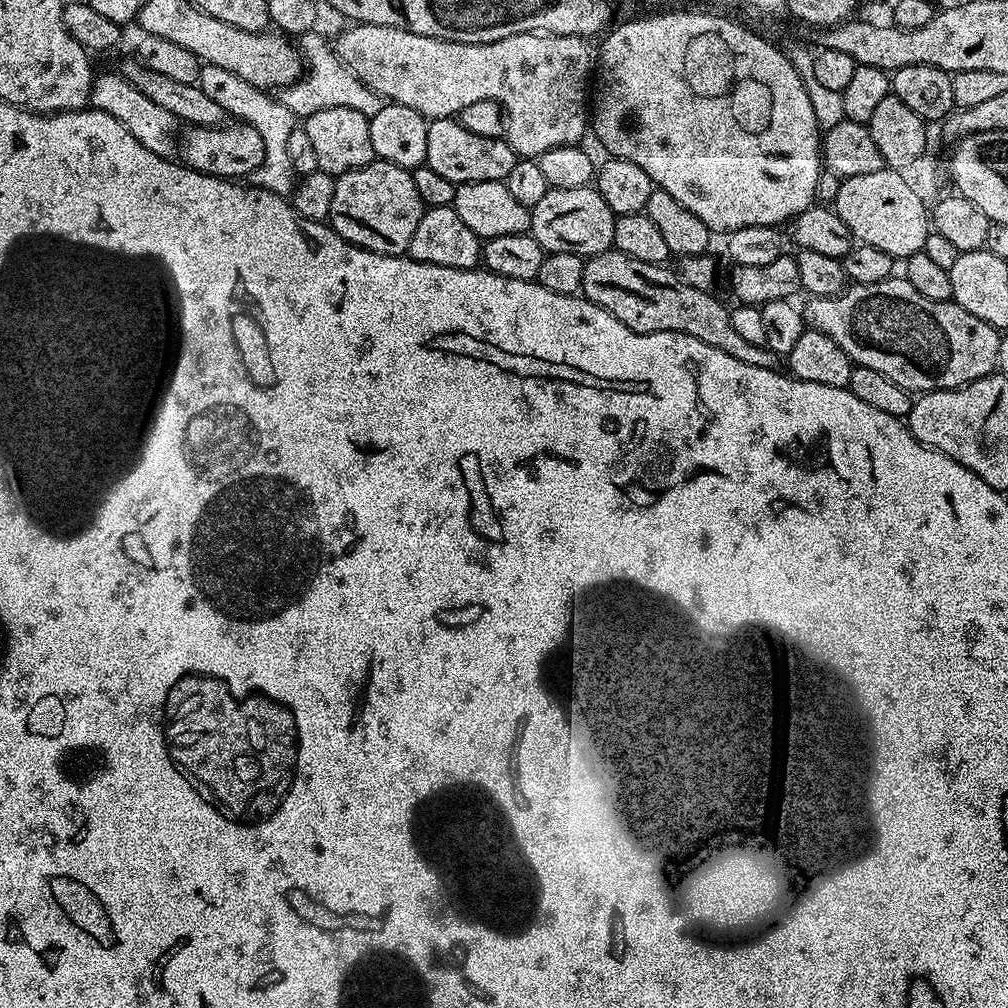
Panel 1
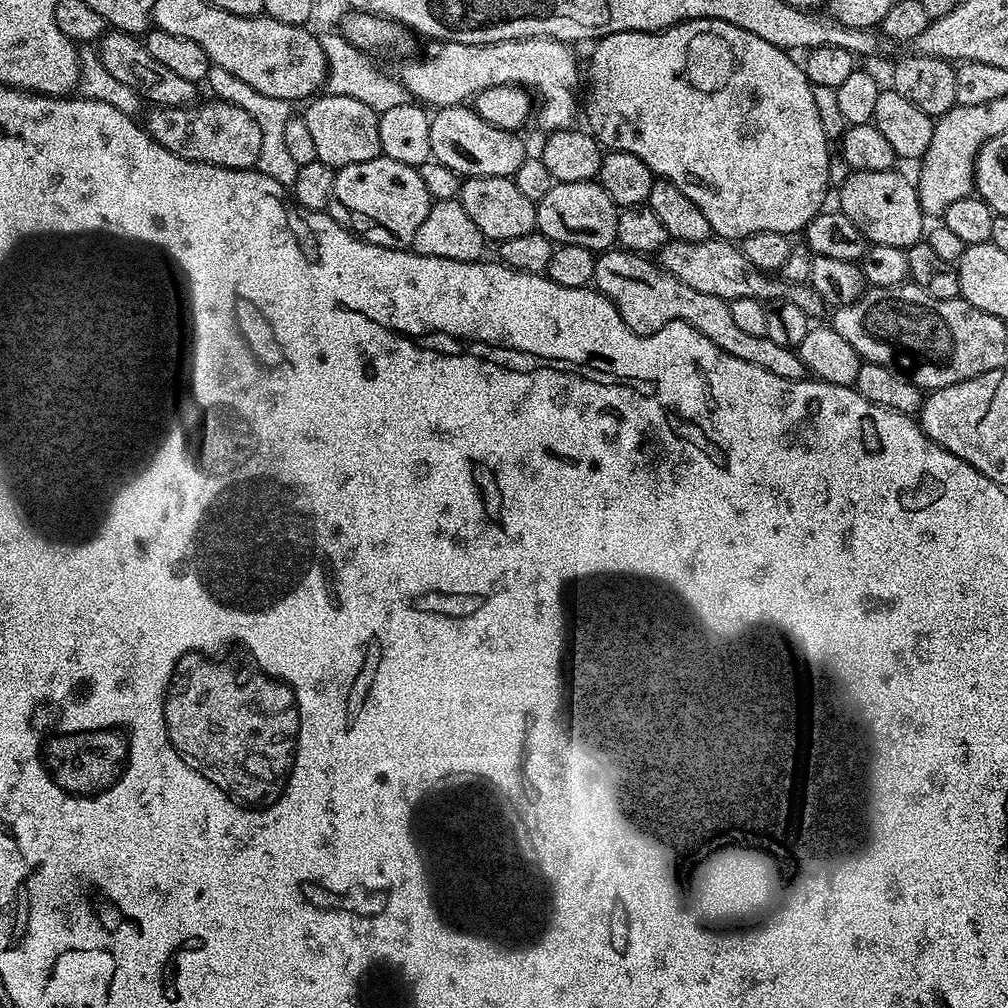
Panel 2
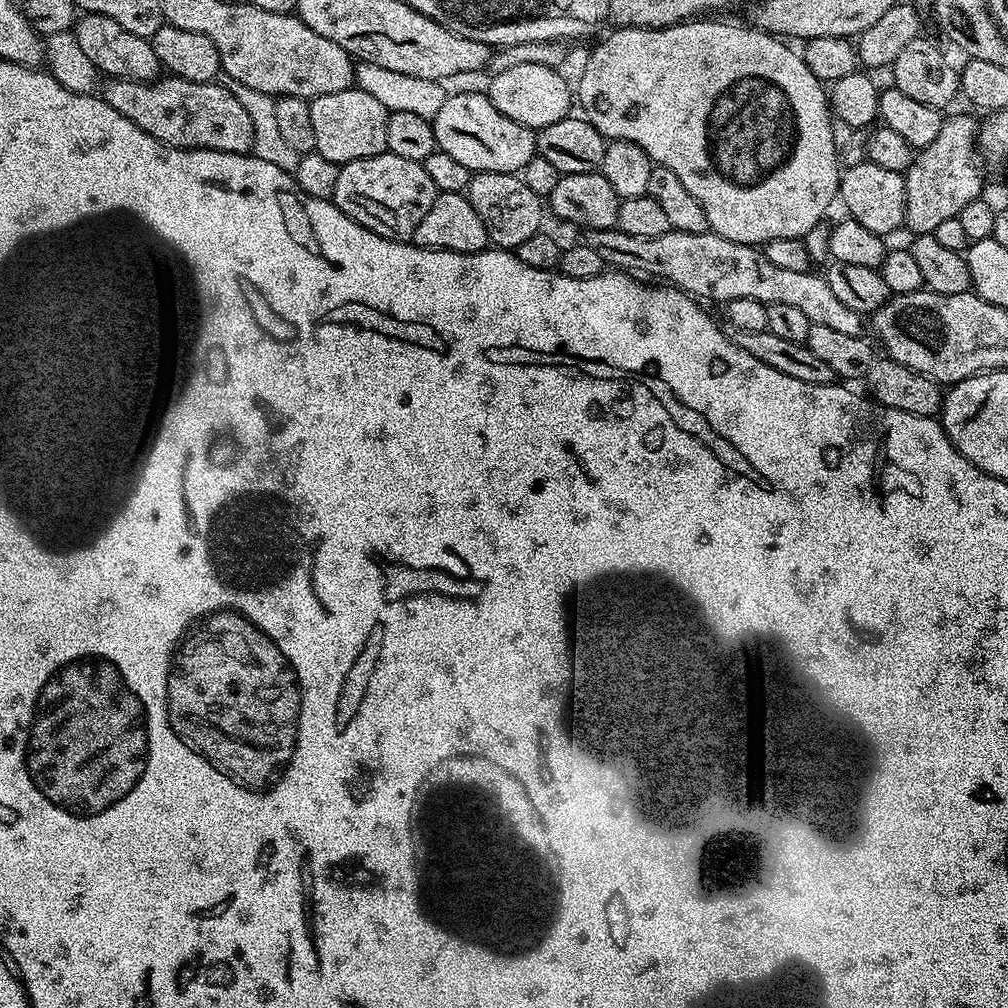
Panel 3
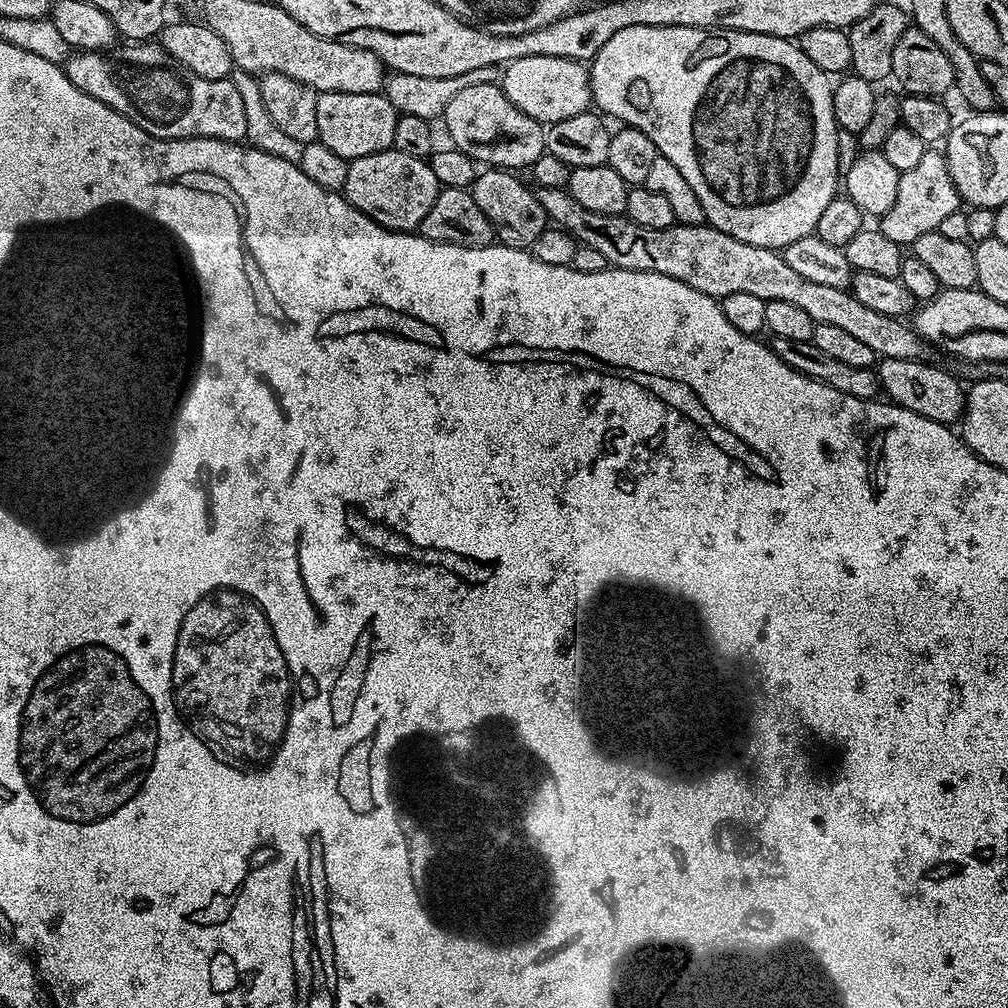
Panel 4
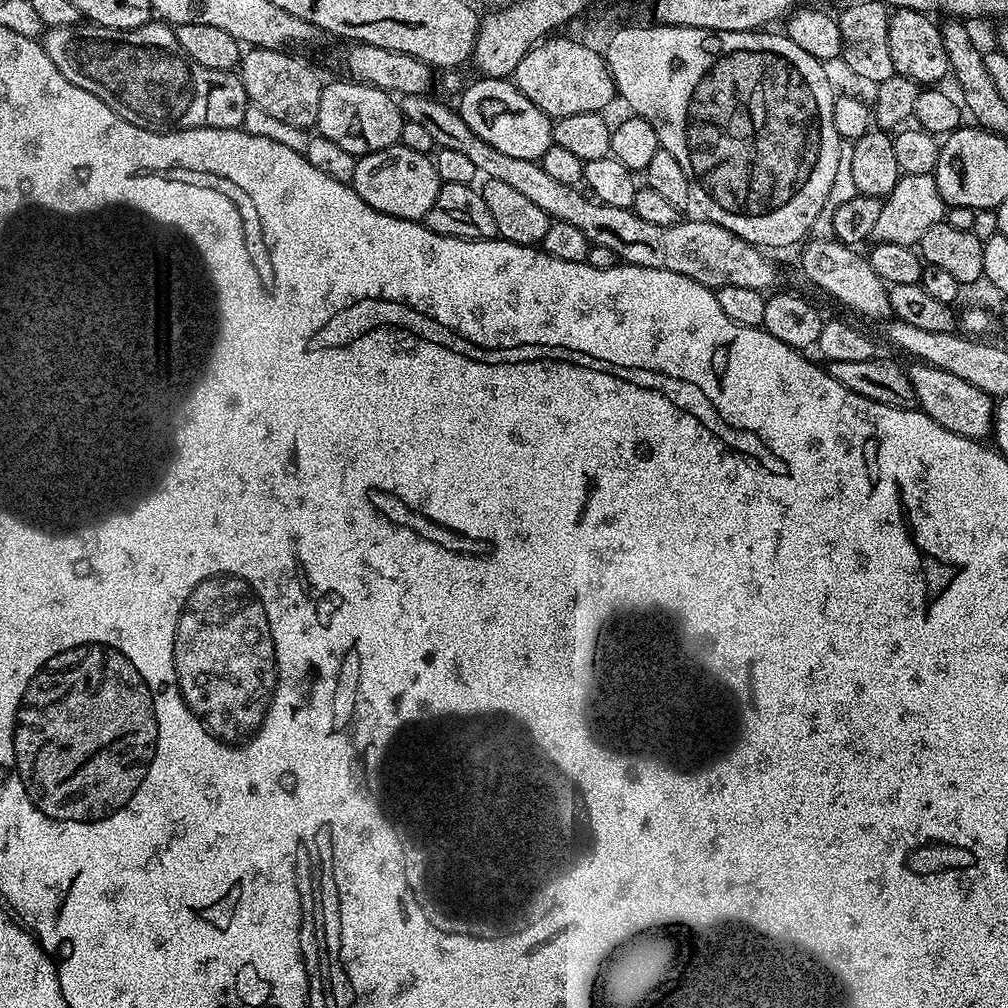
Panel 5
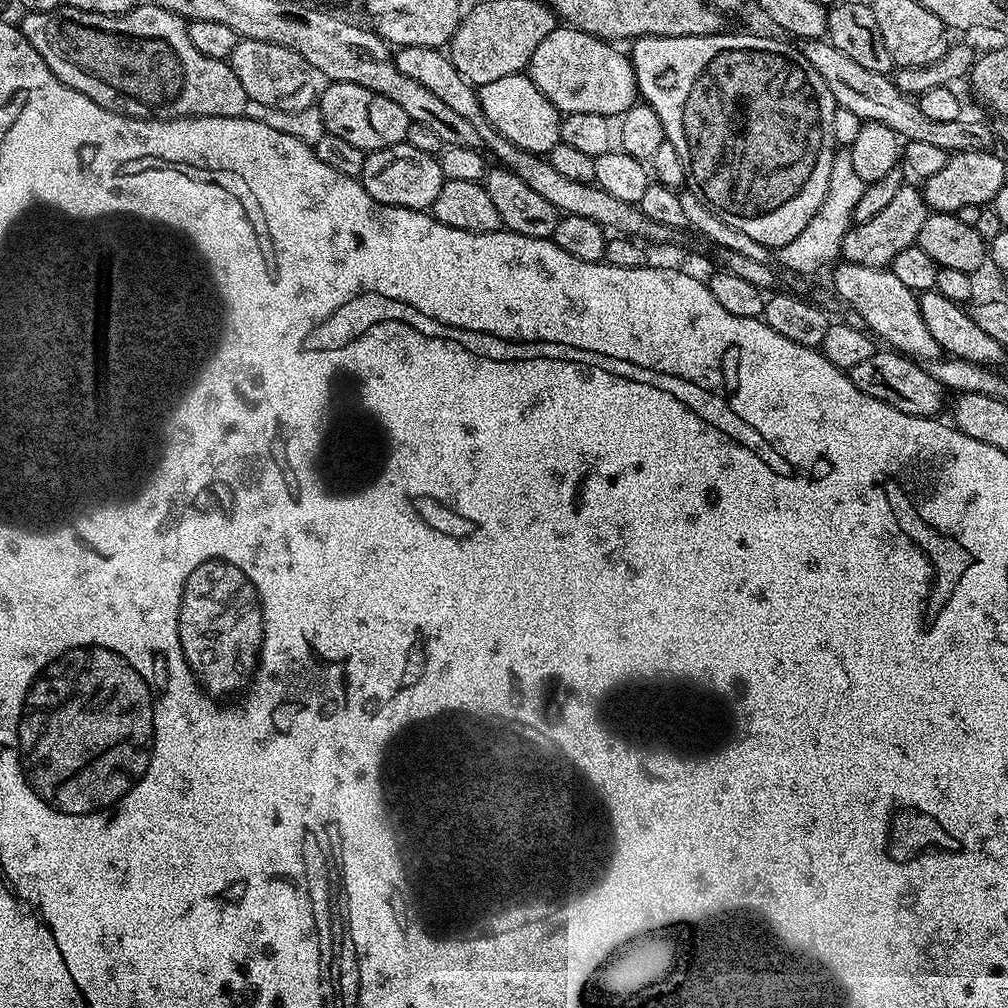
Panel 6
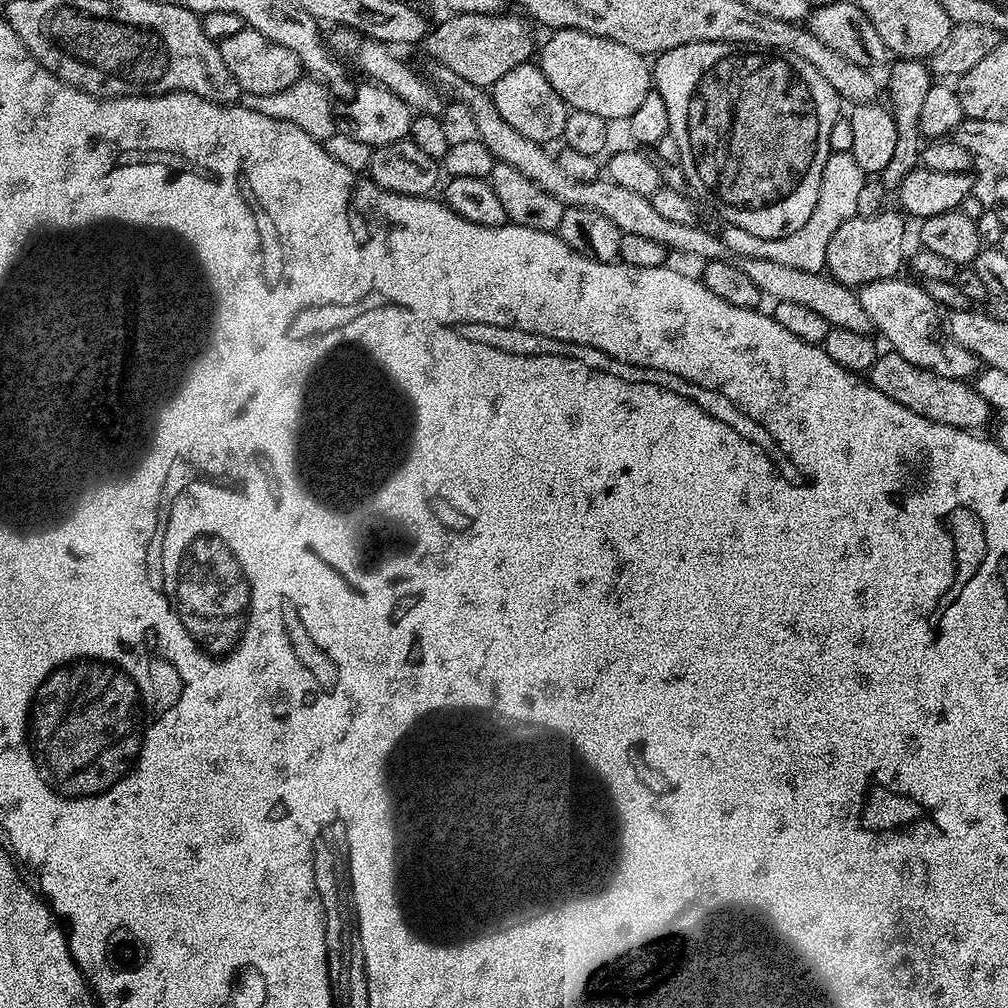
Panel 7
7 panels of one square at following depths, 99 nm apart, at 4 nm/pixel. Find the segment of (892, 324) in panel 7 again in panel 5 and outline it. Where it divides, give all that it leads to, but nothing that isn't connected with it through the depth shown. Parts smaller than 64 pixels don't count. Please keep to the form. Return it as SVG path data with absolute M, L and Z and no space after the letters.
M835 238L809 239L800 250L800 268L804 271L805 278L821 288L826 295L841 300L850 311L861 312L862 315L869 316L872 320L883 321L892 316L892 307L888 301L888 288L884 281L878 278L878 274L874 274L867 255L860 253L859 256L856 253L859 251L855 247L841 244Z

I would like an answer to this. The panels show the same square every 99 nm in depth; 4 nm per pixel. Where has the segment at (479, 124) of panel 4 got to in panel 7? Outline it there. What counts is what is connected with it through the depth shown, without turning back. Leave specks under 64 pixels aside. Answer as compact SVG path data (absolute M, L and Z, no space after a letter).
M529 62L514 66L514 70L509 70L507 74L502 74L502 78L498 78L490 91L494 106L498 106L498 114L502 114L502 118L506 118L506 122L510 122L510 126L514 126L518 134L526 134L526 138L541 142L559 141L563 137L570 109L558 90L550 86L539 63Z

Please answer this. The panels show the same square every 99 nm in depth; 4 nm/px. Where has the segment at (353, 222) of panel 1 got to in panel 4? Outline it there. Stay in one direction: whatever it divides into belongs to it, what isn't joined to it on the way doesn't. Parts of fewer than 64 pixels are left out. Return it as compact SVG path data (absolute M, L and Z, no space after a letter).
M389 150L378 154L366 154L366 158L351 161L346 170L346 186L342 194L353 206L362 210L362 214L366 214L383 228L388 228L392 232L411 232L419 229L422 218L426 218L430 206L434 206L434 198L441 187L438 178L434 178L434 170L427 159Z

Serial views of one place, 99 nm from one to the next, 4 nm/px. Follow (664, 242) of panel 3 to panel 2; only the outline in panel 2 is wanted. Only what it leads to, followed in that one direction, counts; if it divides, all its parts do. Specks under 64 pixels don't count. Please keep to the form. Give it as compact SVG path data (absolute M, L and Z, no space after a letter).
M713 238L706 242L682 242L669 239L667 246L658 253L658 263L665 272L678 278L678 282L686 282L686 286L702 294L714 294L714 298L727 301L754 298L767 302L783 297L794 302L794 306L799 306L809 318L816 318L826 311L823 298L808 284L788 284L786 287L783 279L760 272L758 266L754 266L754 262L750 262L750 258L746 258L743 251L731 240Z

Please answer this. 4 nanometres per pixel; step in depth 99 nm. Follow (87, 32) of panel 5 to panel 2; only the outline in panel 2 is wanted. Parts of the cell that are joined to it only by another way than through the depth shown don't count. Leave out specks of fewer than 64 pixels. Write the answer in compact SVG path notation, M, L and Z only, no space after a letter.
M208 98L205 104L198 103L192 102L181 107L153 107L153 112L146 121L149 134L159 144L166 146L166 150L187 160L206 162L223 168L255 168L258 154L262 151L262 130L258 130L258 122L254 122L254 118L246 114L246 110L242 110L236 104L229 104L227 100Z

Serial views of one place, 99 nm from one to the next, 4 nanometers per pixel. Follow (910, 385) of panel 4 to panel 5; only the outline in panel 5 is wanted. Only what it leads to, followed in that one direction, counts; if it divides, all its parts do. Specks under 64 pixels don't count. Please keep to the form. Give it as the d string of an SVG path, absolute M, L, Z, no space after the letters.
M919 362L913 363L912 366L913 368L907 369L907 373L910 386L914 386L919 411L934 418L934 422L950 430L950 434L958 434L962 438L983 441L991 433L992 415L996 413L993 397L978 390L978 386L970 386L970 382L965 382L955 374L946 374L946 370L938 370L938 366Z

